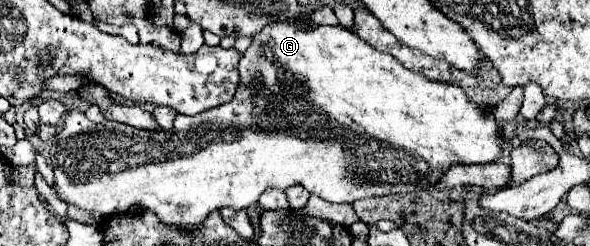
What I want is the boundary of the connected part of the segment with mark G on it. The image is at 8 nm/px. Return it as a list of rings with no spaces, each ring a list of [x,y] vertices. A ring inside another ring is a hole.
[[[277,22],[277,24],[271,24],[271,26],[265,26],[259,34],[255,34],[253,36],[253,44],[247,48],[247,52],[243,54],[243,58],[241,58],[241,62],[239,62],[239,74],[241,74],[241,82],[239,82],[239,88],[237,88],[237,94],[233,96],[233,100],[231,102],[227,102],[227,104],[221,104],[221,106],[217,106],[217,108],[211,108],[211,110],[205,110],[205,112],[201,112],[201,114],[195,114],[195,116],[181,116],[181,114],[177,114],[177,122],[175,122],[175,128],[171,130],[171,132],[147,132],[147,130],[137,130],[137,128],[131,128],[131,126],[127,126],[127,124],[119,124],[119,122],[113,122],[113,120],[105,120],[105,122],[101,122],[101,124],[95,124],[95,122],[91,122],[81,110],[71,110],[71,112],[67,112],[67,116],[65,116],[65,120],[63,120],[63,126],[61,126],[61,130],[57,130],[57,134],[55,134],[55,138],[53,138],[53,150],[51,150],[51,166],[53,166],[53,172],[55,172],[55,190],[57,190],[57,194],[59,194],[59,198],[63,200],[63,202],[67,202],[67,204],[75,204],[75,206],[79,206],[79,208],[83,208],[83,210],[89,210],[89,212],[99,212],[101,216],[113,216],[113,214],[125,214],[133,204],[141,204],[143,208],[147,208],[147,210],[151,210],[151,212],[155,212],[157,216],[159,216],[159,220],[161,222],[165,222],[167,226],[175,226],[175,228],[185,228],[185,230],[201,230],[201,226],[203,226],[203,220],[213,212],[213,210],[221,210],[221,208],[225,208],[225,206],[229,206],[229,208],[235,208],[235,210],[243,210],[243,208],[247,208],[247,206],[251,206],[251,204],[255,204],[257,200],[259,200],[259,196],[267,190],[267,188],[279,188],[279,190],[285,190],[285,188],[289,188],[289,186],[303,186],[307,192],[311,192],[311,194],[317,194],[319,198],[323,198],[323,200],[327,200],[327,202],[335,202],[335,204],[343,204],[343,202],[355,202],[355,200],[359,200],[359,198],[367,198],[367,196],[385,196],[385,194],[405,194],[405,192],[411,192],[411,190],[415,190],[415,186],[419,186],[419,188],[429,188],[429,186],[435,186],[437,182],[439,182],[439,178],[451,168],[451,166],[455,166],[455,164],[489,164],[489,162],[495,162],[499,156],[501,156],[501,152],[503,152],[503,138],[501,138],[501,128],[497,126],[497,122],[495,122],[495,116],[493,116],[493,112],[491,110],[483,110],[483,108],[479,108],[479,106],[475,106],[469,98],[467,98],[467,94],[463,92],[463,88],[461,86],[455,86],[455,84],[445,84],[445,82],[435,82],[435,80],[429,80],[429,78],[425,78],[423,74],[419,74],[419,72],[411,72],[411,70],[407,70],[405,66],[401,66],[393,56],[389,56],[389,54],[385,54],[385,52],[377,52],[375,48],[371,48],[371,46],[367,46],[367,42],[363,42],[353,30],[347,30],[347,28],[343,28],[343,26],[317,26],[315,30],[307,30],[307,22],[303,22],[303,24],[297,24],[297,22]]]

